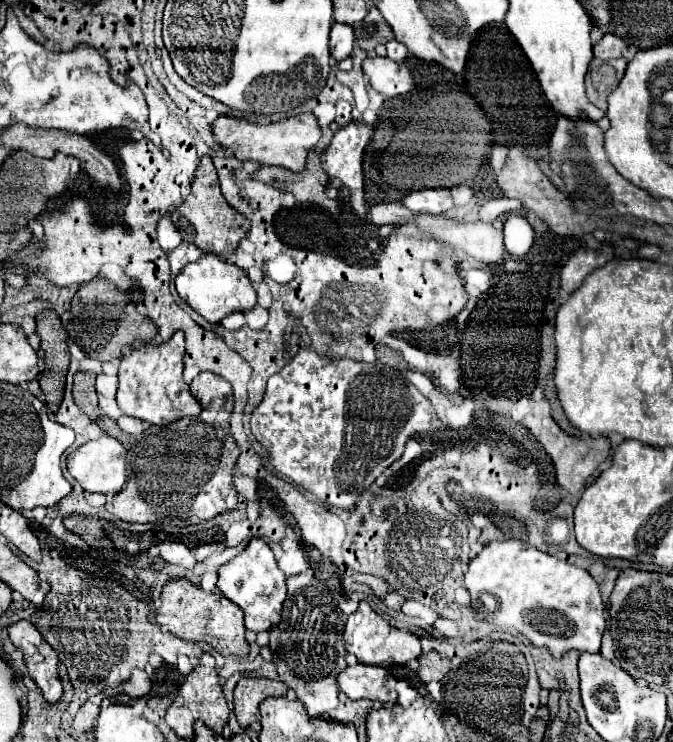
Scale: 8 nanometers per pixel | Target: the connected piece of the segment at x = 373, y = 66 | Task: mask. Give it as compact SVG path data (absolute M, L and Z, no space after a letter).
M368 56L362 68L364 68L364 74L370 78L372 88L384 96L408 94L414 88L414 76L406 62Z

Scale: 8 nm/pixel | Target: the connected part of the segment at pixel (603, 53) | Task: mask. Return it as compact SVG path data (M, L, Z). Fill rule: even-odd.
M608 32L608 34L604 34L602 40L594 46L594 56L600 58L600 60L604 60L604 62L608 62L608 60L612 60L612 58L620 58L624 48L626 48L626 42Z

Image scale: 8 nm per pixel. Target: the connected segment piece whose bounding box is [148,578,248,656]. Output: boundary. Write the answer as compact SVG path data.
M170 578L162 590L162 606L158 612L152 612L148 618L160 628L166 628L178 638L190 642L208 642L212 644L222 656L248 656L248 642L244 638L244 614L242 610L232 604L226 596L218 592L204 592L194 586L186 578Z

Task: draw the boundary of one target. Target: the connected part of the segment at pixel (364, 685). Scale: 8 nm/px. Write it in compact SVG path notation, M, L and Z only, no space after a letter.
M348 666L338 674L338 686L352 700L370 698L382 704L394 704L398 696L396 678L382 666Z

